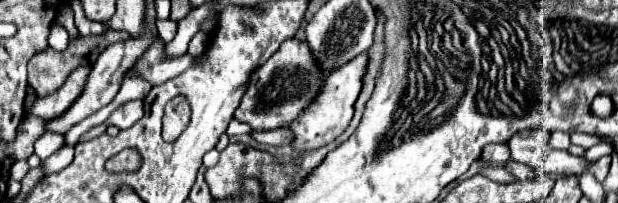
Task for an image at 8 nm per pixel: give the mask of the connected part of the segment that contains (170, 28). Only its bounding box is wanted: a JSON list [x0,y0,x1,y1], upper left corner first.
[157,19,177,43]

